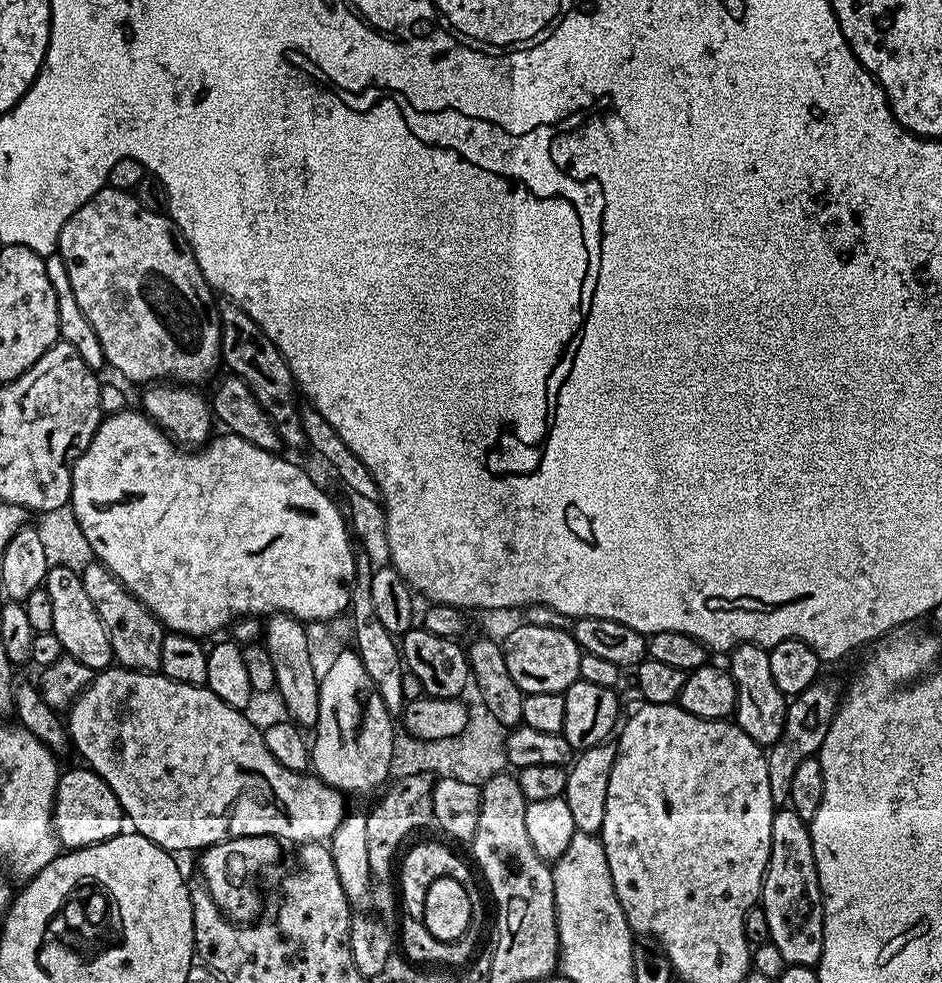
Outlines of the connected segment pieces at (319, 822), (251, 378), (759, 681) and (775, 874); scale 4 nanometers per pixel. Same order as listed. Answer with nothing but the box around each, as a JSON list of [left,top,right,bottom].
[[66,666,346,854],[219,302,301,445],[726,643,789,746],[760,808,824,967]]

